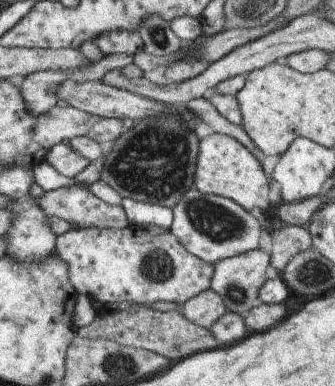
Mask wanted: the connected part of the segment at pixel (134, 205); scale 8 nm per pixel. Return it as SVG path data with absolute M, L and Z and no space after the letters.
M128 197L122 198L122 205L134 226L146 228L146 226L157 225L168 229L171 225L172 211L164 205L153 205Z

